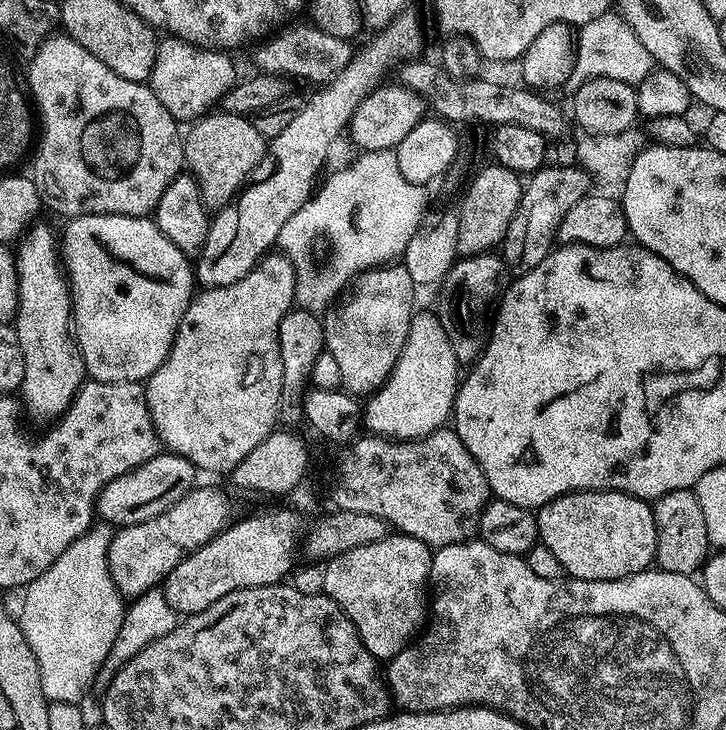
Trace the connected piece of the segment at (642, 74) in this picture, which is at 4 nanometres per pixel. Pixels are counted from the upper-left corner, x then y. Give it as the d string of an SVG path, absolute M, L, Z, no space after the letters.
M616 10L602 14L602 18L594 18L594 22L579 25L575 51L573 70L576 76L570 78L581 87L594 78L614 78L635 86L641 84L654 67L650 50L638 42L638 34L634 34L634 30Z

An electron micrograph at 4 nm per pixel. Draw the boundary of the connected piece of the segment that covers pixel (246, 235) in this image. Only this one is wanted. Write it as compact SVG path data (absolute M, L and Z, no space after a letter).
M412 10L404 11L401 16L394 18L394 22L379 29L376 36L369 42L368 48L364 48L353 55L348 63L333 80L323 86L317 87L311 97L305 99L302 110L288 123L286 130L278 134L274 139L267 141L266 151L262 162L252 171L251 182L240 189L237 197L225 208L219 209L211 217L208 226L208 237L202 246L202 250L194 260L194 280L201 289L221 288L238 282L249 270L256 267L263 256L267 256L270 249L279 241L282 226L294 215L294 210L302 207L317 187L321 179L320 171L340 136L340 131L347 129L352 123L354 110L366 99L375 88L379 88L385 81L384 74L397 66L417 59L424 48L424 32L420 29L420 20L412 13Z

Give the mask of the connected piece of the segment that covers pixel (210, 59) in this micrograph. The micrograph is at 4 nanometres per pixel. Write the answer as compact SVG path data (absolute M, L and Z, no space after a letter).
M165 35L156 45L151 90L176 121L195 121L213 109L238 82L236 64L228 56L231 55L227 51L194 44L180 36Z

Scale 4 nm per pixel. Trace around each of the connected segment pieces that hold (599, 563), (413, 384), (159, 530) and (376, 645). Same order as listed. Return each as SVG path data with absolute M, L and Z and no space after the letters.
M589 490L586 492L568 492L544 504L536 512L536 521L540 531L539 543L544 544L562 562L565 573L573 580L617 580L647 572L656 559L656 523L652 513L652 504L639 500L625 492L607 490Z
M417 311L410 322L402 354L388 375L384 387L367 397L362 408L362 424L371 435L388 441L418 441L443 429L456 406L456 390L462 379L450 338L442 330L439 315Z
M197 486L174 506L170 506L170 510L166 510L146 522L123 525L115 533L108 548L109 572L113 576L115 586L124 598L135 598L143 592L163 585L164 579L168 577L170 570L174 570L174 566L178 566L178 562L185 560L194 550L206 546L206 542L214 539L229 523L229 520L227 498L216 488Z
M389 534L382 542L370 542L370 546L358 546L354 550L339 552L323 565L325 586L323 595L329 596L354 622L366 650L378 662L393 660L407 648L425 627L430 612L430 566L433 549L418 538L403 534Z

